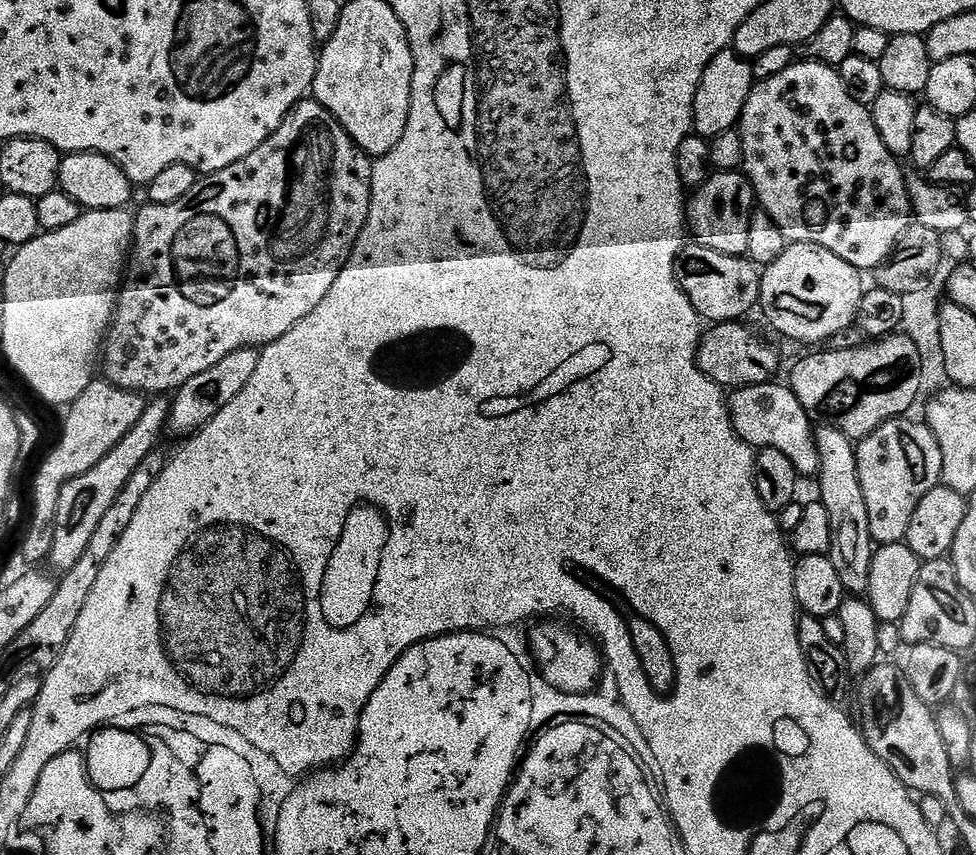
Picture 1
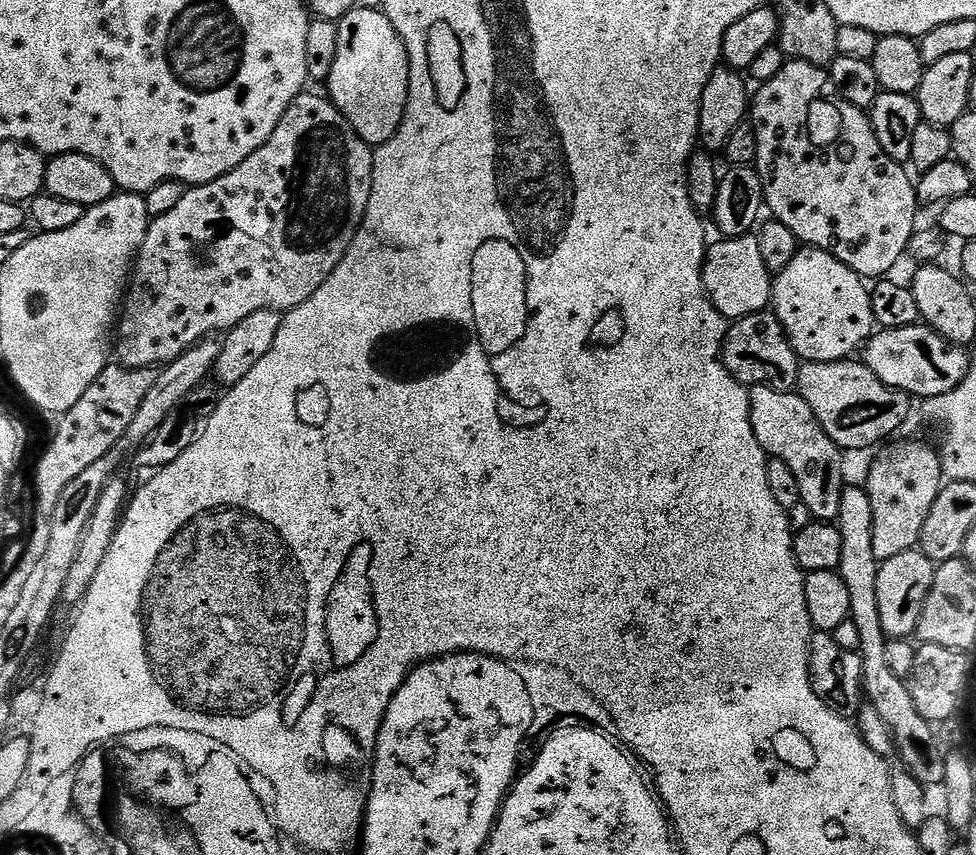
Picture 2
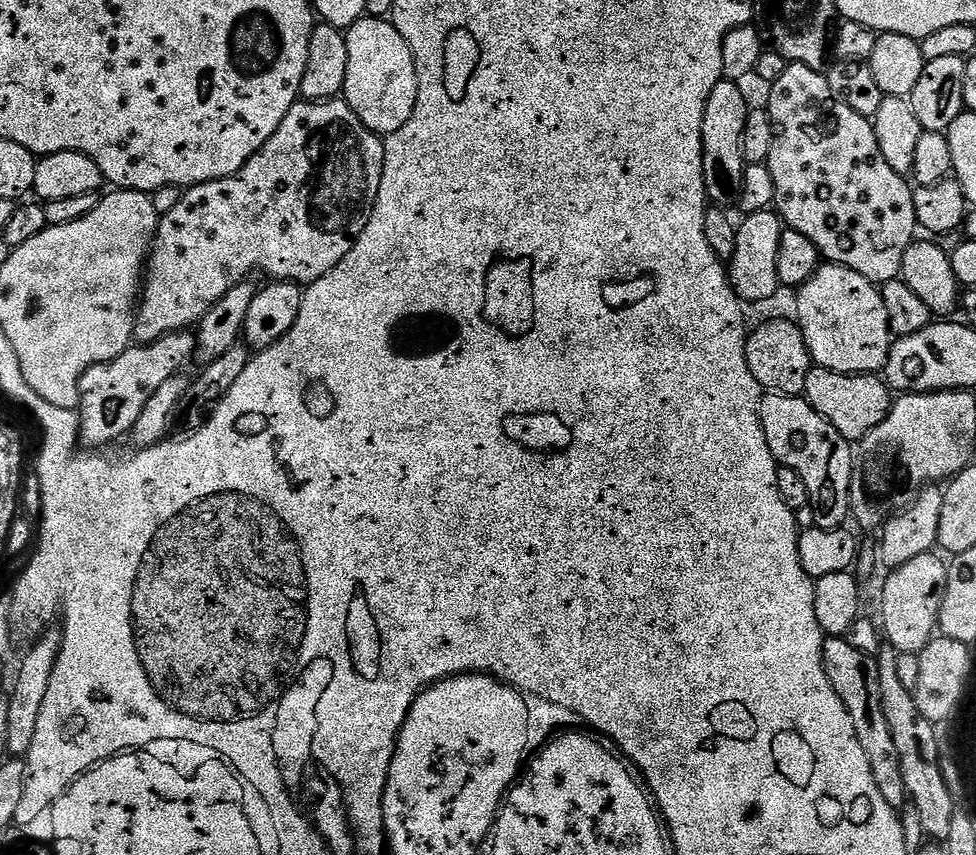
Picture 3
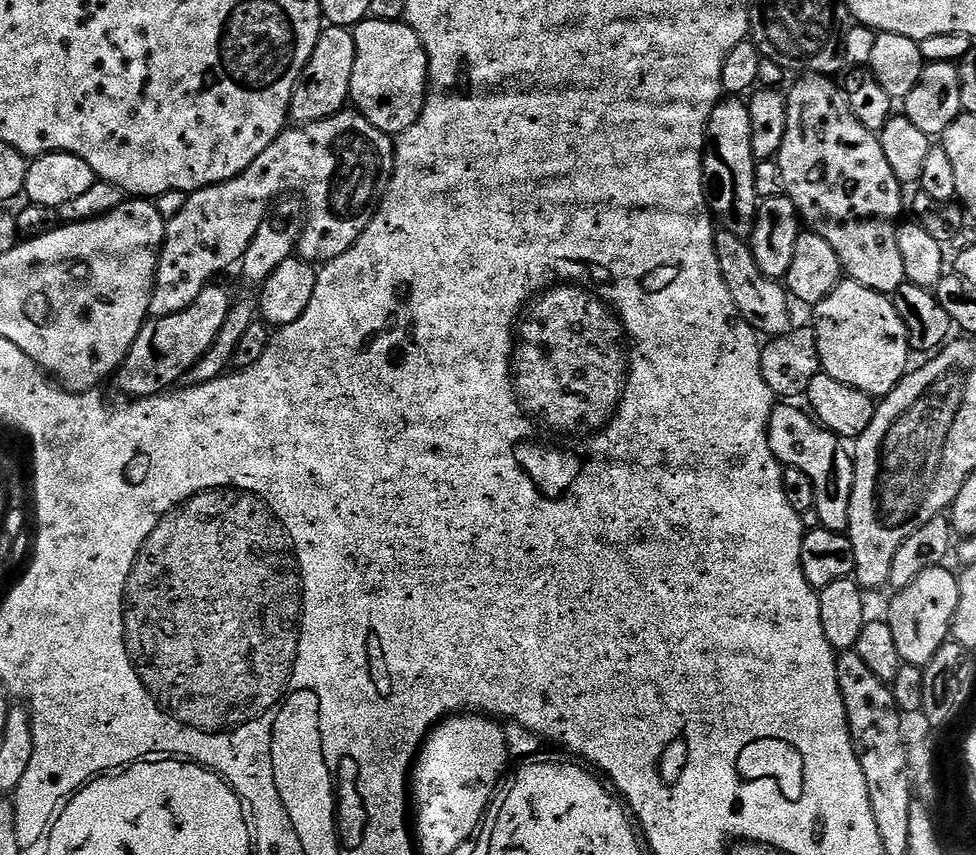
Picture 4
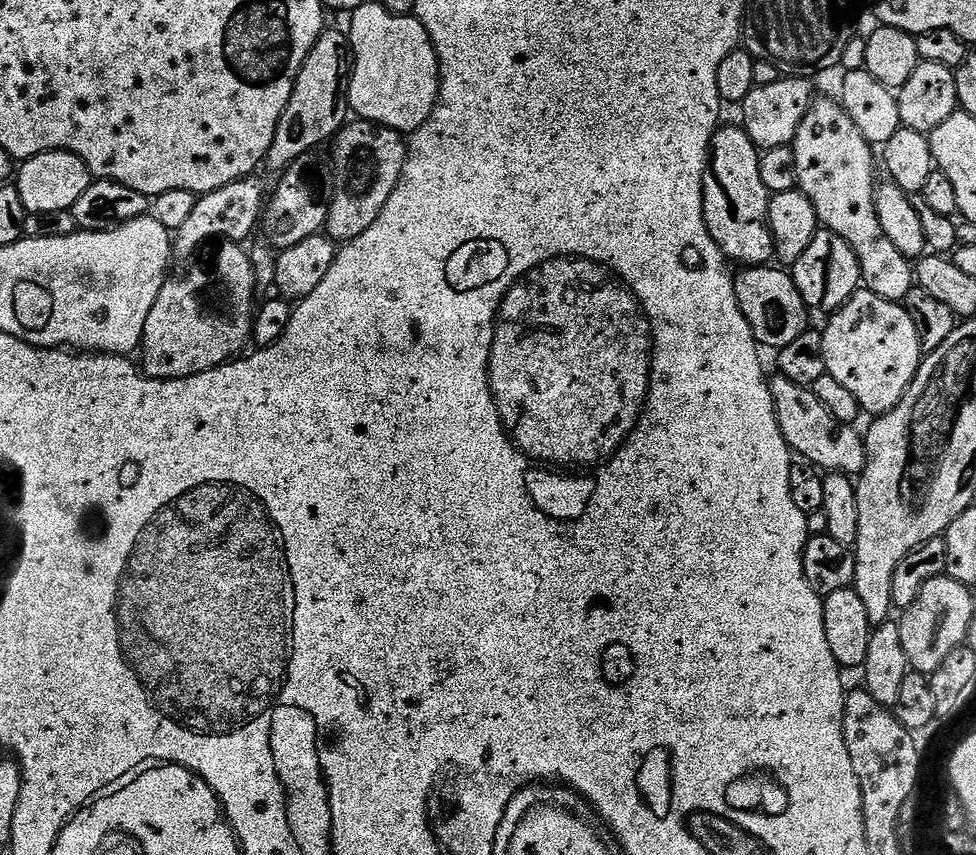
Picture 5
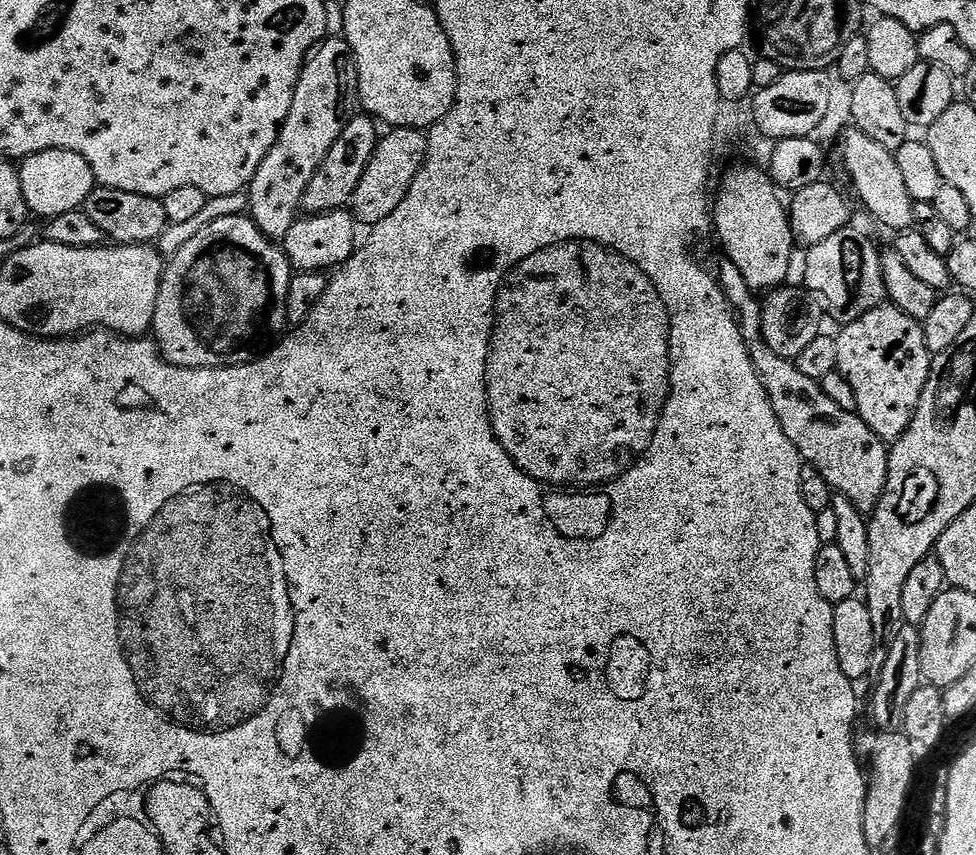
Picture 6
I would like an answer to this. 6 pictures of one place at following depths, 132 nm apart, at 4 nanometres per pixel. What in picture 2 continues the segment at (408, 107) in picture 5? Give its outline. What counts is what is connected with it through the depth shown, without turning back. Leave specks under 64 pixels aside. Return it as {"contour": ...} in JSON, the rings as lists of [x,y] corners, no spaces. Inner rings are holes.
{"contour":[[[357,6],[338,21],[338,58],[326,87],[332,103],[369,146],[394,138],[408,105],[408,51],[387,12]]]}

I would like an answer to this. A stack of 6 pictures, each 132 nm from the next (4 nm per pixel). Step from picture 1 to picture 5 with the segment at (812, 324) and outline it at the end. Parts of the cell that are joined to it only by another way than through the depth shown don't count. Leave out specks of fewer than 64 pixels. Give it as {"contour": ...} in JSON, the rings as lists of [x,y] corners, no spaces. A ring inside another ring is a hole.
{"contour":[[[858,290],[840,307],[837,312],[827,317],[828,325],[822,328],[822,350],[824,371],[834,382],[846,386],[854,398],[858,398],[861,413],[869,417],[885,416],[906,394],[910,382],[914,382],[920,368],[922,349],[918,330],[914,326],[911,311],[903,303],[887,300],[867,290]]]}

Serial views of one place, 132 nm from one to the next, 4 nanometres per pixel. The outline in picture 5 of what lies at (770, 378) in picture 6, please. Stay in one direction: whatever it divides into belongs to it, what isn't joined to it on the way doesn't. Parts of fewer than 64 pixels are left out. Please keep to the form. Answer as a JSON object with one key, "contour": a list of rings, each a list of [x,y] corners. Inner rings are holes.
{"contour":[[[776,374],[771,377],[772,401],[778,418],[778,426],[786,438],[789,448],[797,457],[828,474],[843,474],[859,477],[868,461],[868,446],[863,435],[855,432],[852,424],[841,424],[818,402],[811,387],[790,382],[790,378]]]}

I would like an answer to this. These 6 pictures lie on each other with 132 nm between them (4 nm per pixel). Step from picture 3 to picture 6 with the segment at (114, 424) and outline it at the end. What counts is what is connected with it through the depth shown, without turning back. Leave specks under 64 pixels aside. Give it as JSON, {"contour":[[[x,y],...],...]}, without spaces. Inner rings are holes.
{"contour":[[[251,215],[244,216],[220,216],[217,220],[209,222],[205,228],[197,227],[192,237],[173,254],[172,260],[167,261],[164,269],[164,277],[158,290],[158,302],[154,306],[154,318],[150,329],[151,335],[160,348],[160,353],[174,366],[179,368],[233,368],[239,364],[248,364],[269,351],[277,343],[278,338],[285,335],[288,323],[288,295],[290,294],[290,282],[294,275],[292,263],[288,260],[283,247],[279,243],[267,240],[258,230],[258,226],[252,221]]]}

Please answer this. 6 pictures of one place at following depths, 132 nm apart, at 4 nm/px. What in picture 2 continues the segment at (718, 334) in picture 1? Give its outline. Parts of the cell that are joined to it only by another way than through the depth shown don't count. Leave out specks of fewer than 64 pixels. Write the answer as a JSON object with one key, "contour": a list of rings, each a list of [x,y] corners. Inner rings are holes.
{"contour":[[[771,310],[731,321],[724,339],[722,359],[726,370],[730,370],[732,377],[745,386],[766,384],[781,390],[792,390],[797,387],[800,378],[802,361],[788,341],[788,335],[784,333],[775,312]]]}

